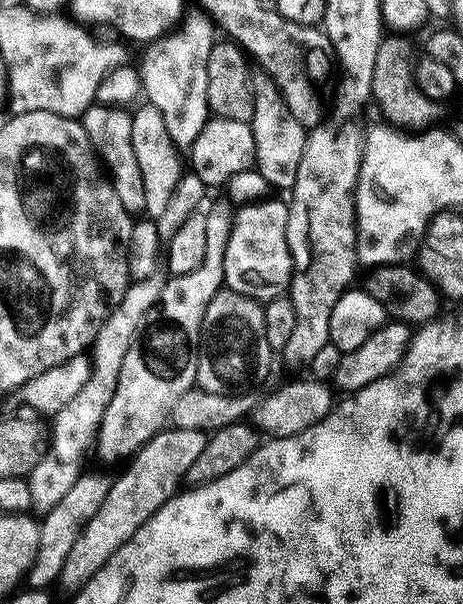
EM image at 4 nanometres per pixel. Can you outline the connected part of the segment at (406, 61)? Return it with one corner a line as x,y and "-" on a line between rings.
388,36
381,42
378,48
378,57
374,60
374,84
372,85
372,97
375,105
380,105
380,110
385,114
391,125
405,132
423,132
435,127
440,118
441,103
435,98
426,96
418,88
416,83
416,62
412,58
412,42
408,36

